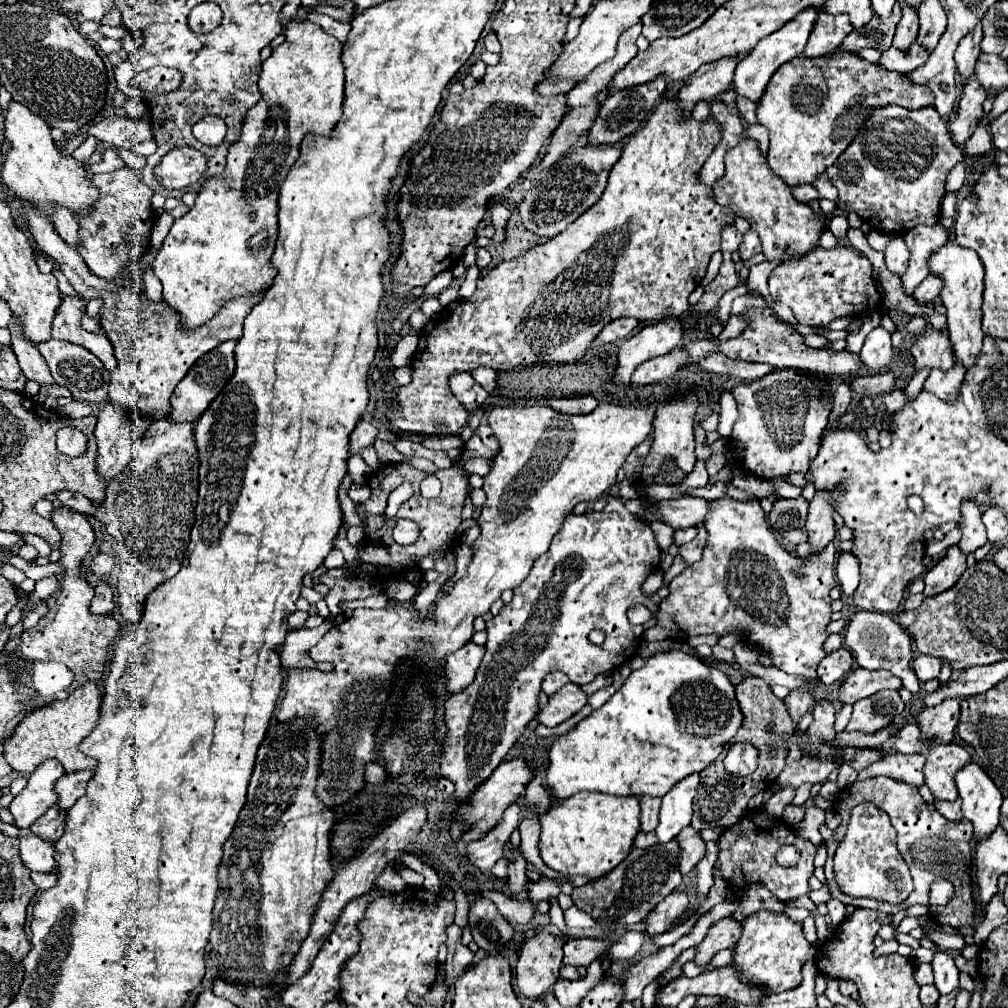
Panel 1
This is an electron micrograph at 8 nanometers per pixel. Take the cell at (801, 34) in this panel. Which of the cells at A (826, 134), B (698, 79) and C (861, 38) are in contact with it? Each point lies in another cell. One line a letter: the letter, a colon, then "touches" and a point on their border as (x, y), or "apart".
A: touches (774, 73)
B: touches (733, 73)
C: apart

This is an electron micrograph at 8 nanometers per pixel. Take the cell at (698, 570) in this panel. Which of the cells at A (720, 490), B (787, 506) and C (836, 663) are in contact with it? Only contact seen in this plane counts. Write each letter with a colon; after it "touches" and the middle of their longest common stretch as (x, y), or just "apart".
A: touches (718, 498)
B: touches (773, 531)
C: touches (817, 666)

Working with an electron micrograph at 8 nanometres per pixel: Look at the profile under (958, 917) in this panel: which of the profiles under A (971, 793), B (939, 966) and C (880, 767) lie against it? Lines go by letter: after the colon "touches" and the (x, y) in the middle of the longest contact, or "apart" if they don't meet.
A: touches (971, 825)
B: apart
C: touches (890, 778)

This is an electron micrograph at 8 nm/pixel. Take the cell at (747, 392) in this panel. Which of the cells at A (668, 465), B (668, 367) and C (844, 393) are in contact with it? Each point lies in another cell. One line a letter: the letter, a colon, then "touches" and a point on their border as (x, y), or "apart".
A: apart
B: apart
C: touches (831, 409)

